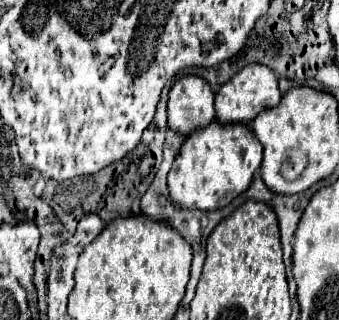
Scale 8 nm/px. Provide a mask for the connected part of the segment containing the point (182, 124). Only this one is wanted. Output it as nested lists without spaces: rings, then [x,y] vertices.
[[[184,76],[172,86],[168,98],[168,126],[172,130],[190,134],[196,128],[208,126],[214,118],[214,92],[204,78]]]

